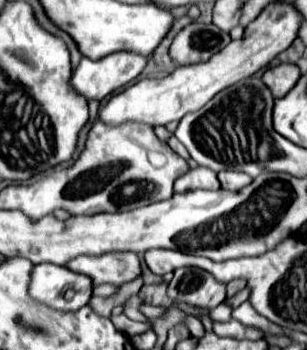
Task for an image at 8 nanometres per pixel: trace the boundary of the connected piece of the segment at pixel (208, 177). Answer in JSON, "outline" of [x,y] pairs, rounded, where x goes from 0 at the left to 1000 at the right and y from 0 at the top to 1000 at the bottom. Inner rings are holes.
{"outline":[[[635,474],[616,480],[590,509],[570,520],[570,549],[616,549],[616,543],[713,543],[713,514],[707,497],[668,474]]]}

